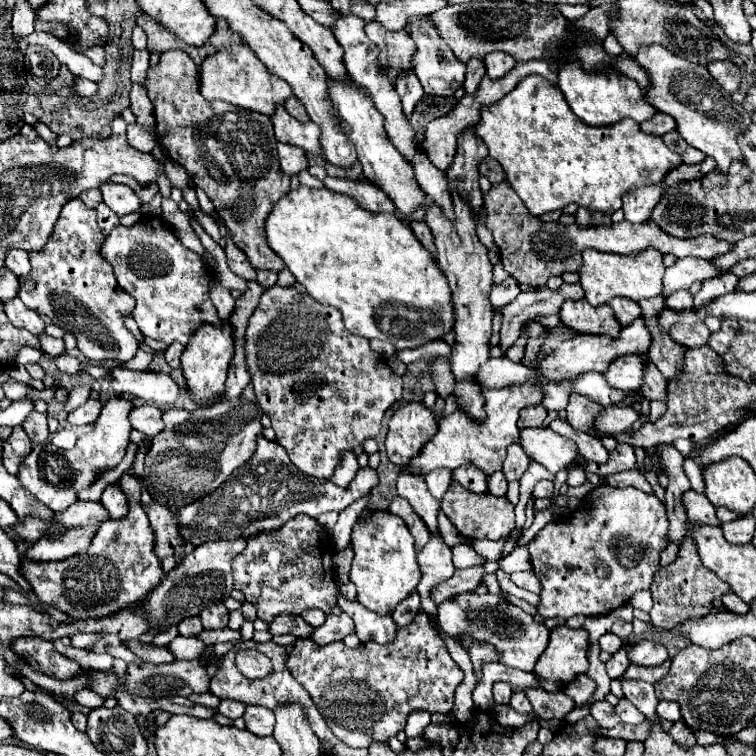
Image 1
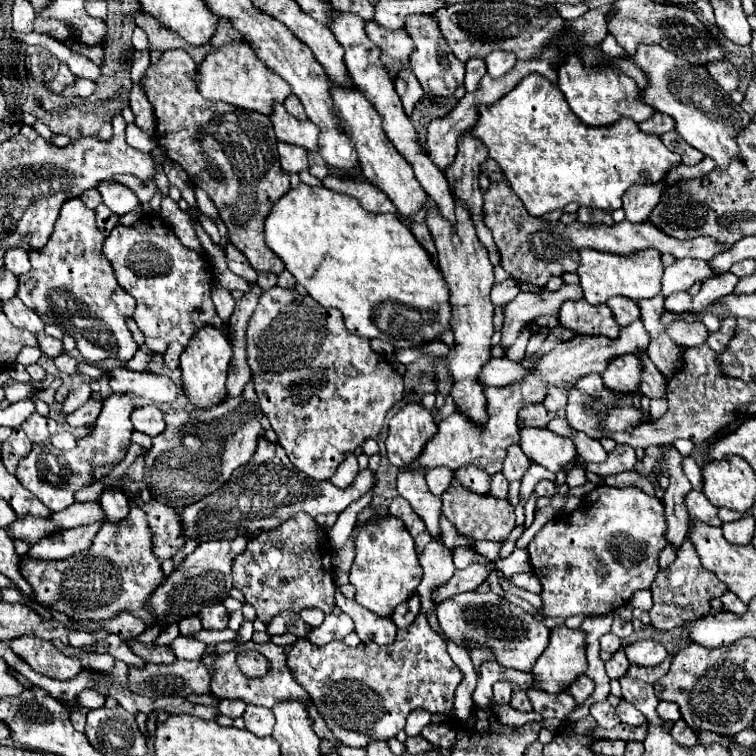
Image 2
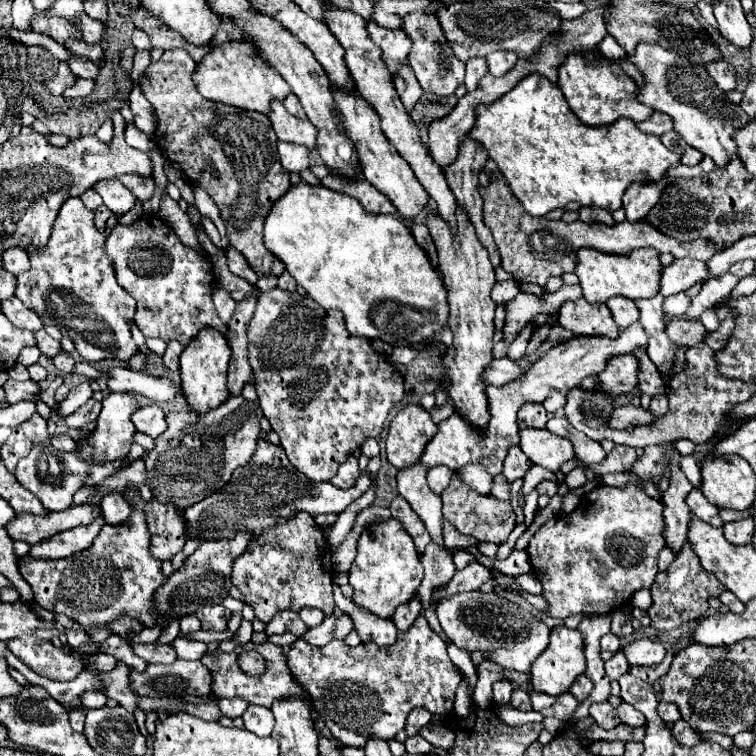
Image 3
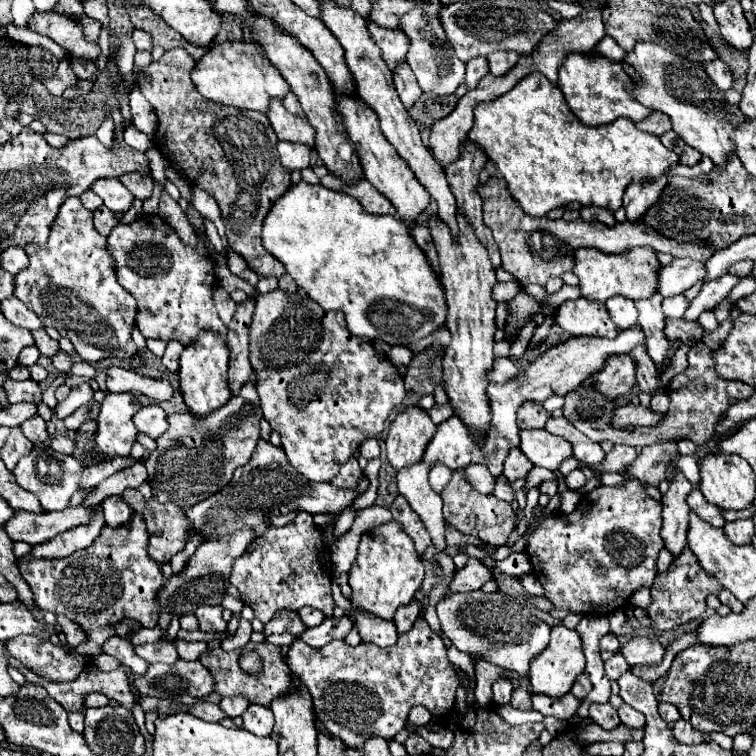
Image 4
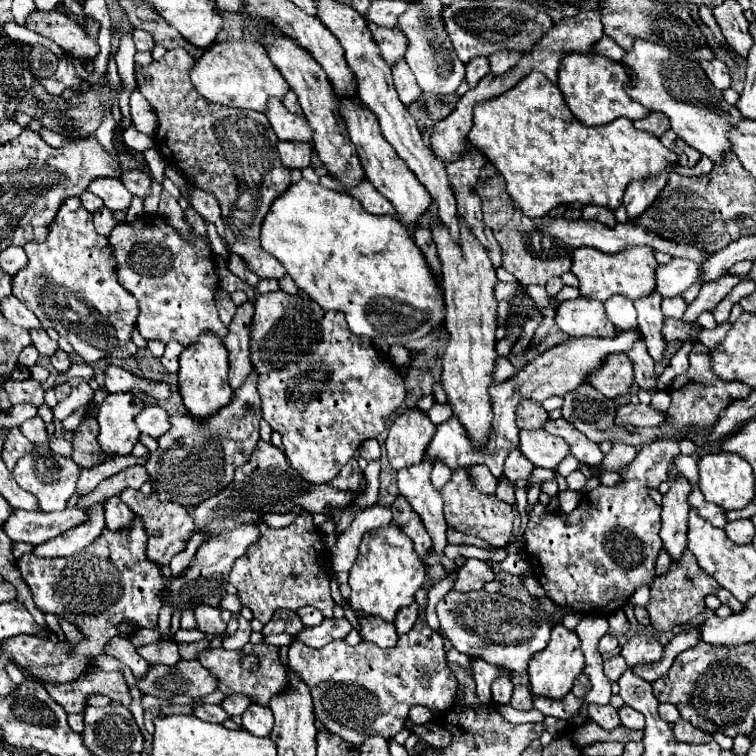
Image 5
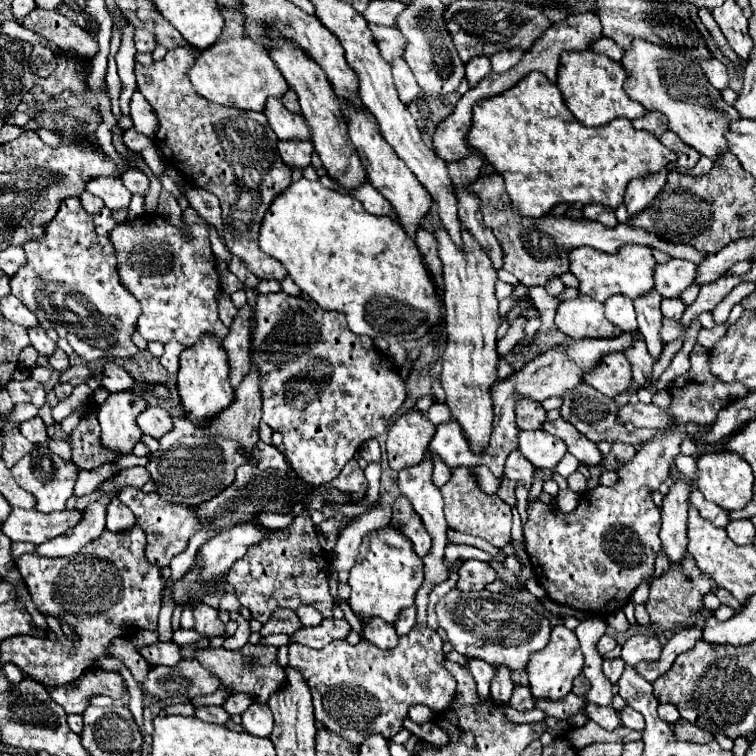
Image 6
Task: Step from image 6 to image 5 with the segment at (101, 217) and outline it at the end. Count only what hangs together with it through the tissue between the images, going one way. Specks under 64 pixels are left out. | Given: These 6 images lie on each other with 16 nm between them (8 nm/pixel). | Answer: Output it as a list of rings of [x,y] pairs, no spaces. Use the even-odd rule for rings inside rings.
[[[102,206],[100,212],[94,212],[94,226],[96,226],[96,232],[98,232],[98,234],[108,236],[116,224],[118,224],[118,222],[116,222],[114,214],[112,214],[108,208]]]

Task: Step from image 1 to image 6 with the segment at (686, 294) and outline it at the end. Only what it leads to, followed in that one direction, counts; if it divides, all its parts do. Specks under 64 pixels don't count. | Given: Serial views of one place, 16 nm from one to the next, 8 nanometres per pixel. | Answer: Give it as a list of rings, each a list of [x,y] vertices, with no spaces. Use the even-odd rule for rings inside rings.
[[[664,298],[662,300],[662,312],[666,318],[674,318],[674,320],[680,320],[682,314],[686,310],[686,304],[682,302],[682,298]]]

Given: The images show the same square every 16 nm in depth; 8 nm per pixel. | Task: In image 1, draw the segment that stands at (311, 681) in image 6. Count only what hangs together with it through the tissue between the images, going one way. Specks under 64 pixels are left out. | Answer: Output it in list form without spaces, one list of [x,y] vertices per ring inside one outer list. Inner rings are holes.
[[[418,612],[412,624],[398,628],[392,644],[376,644],[362,642],[356,648],[344,646],[344,642],[332,642],[324,648],[320,644],[312,644],[312,640],[296,640],[294,650],[288,654],[288,670],[292,676],[308,690],[316,708],[324,716],[328,728],[348,746],[352,748],[368,748],[374,742],[386,742],[390,736],[396,736],[404,730],[408,716],[414,710],[426,710],[430,714],[442,712],[448,714],[454,702],[454,690],[464,680],[464,672],[450,658],[446,644],[434,630],[430,616],[426,612]]]

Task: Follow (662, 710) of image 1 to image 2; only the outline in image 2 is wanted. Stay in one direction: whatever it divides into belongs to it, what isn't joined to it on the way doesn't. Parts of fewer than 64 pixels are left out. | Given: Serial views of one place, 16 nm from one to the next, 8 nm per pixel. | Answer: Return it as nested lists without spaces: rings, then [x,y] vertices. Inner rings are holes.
[[[660,702],[658,704],[658,716],[662,720],[668,720],[668,722],[678,722],[682,718],[680,708],[674,702]]]

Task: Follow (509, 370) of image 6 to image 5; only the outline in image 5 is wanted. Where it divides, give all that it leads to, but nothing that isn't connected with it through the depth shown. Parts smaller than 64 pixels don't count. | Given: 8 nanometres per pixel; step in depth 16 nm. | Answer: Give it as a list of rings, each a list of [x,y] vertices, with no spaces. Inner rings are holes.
[[[498,358],[496,368],[492,372],[492,380],[494,380],[494,384],[502,384],[504,380],[510,380],[512,376],[516,376],[516,372],[518,372],[518,368],[508,358]]]

